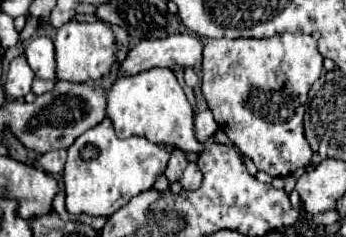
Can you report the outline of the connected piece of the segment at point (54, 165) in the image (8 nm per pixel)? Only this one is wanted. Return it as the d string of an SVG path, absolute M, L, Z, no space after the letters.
M55 149L55 151L47 151L39 157L41 167L51 173L51 175L59 175L65 167L65 157L67 157L67 149Z

